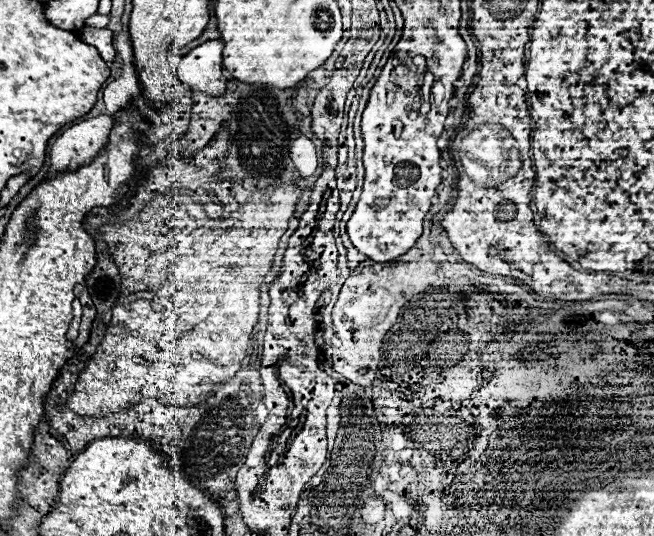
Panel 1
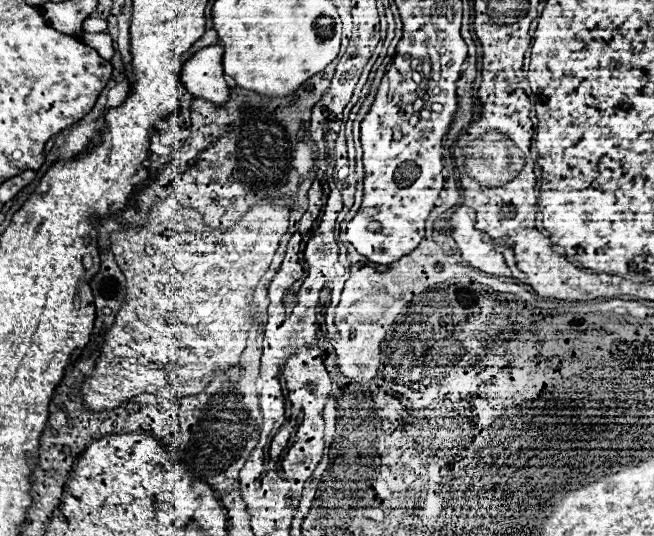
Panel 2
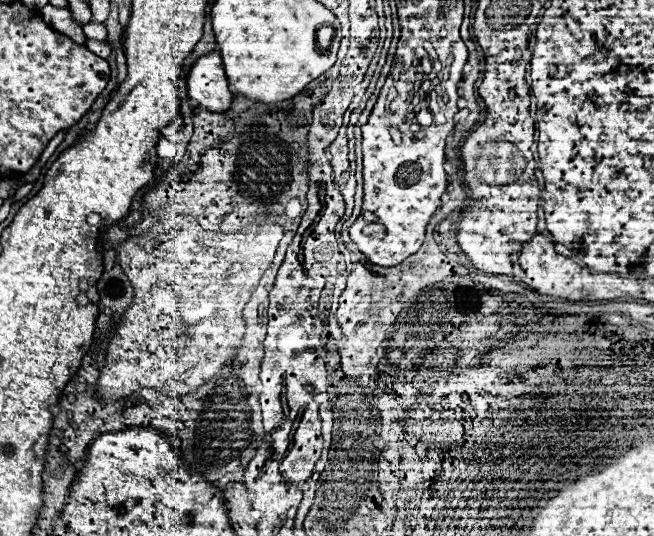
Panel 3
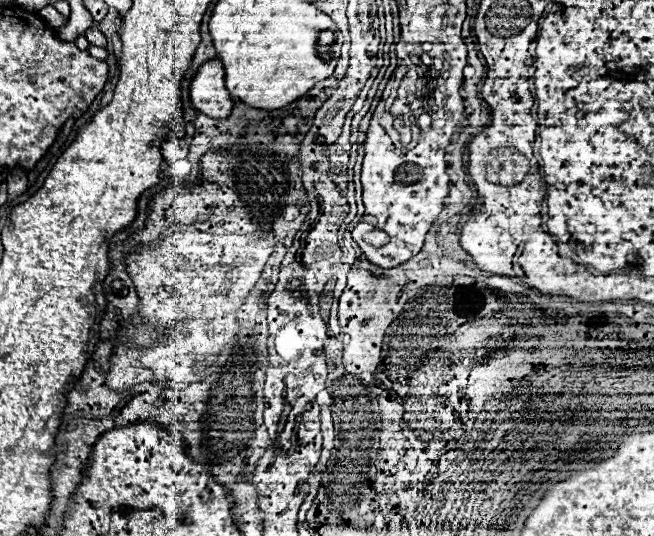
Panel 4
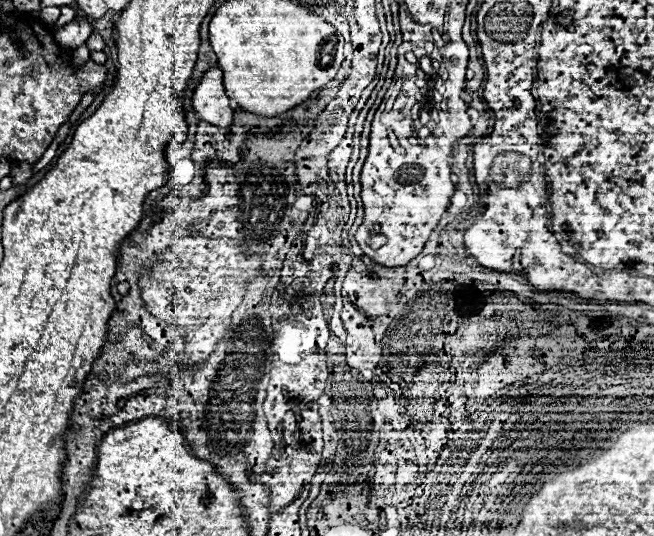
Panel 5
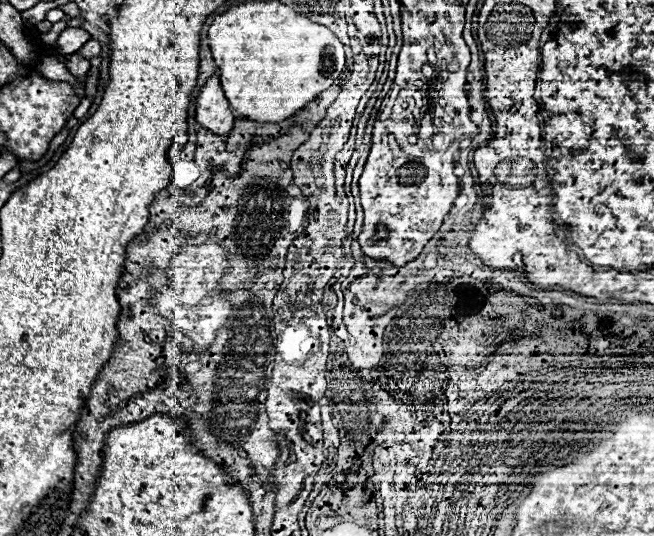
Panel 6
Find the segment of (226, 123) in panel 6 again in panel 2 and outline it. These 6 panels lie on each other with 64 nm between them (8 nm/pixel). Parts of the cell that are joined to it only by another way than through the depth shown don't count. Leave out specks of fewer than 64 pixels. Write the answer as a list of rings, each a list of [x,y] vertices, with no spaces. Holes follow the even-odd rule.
[[[212,44],[190,56],[182,66],[182,82],[196,98],[206,98],[218,106],[228,100],[228,84],[222,70],[222,46]]]

